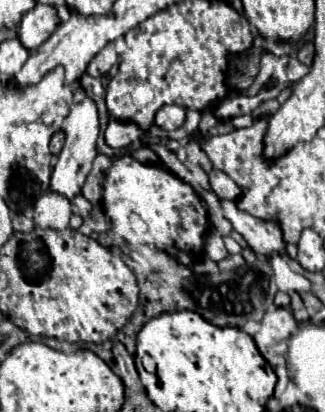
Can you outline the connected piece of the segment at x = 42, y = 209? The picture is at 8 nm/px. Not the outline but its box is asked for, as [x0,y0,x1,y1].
[34,191,72,229]

